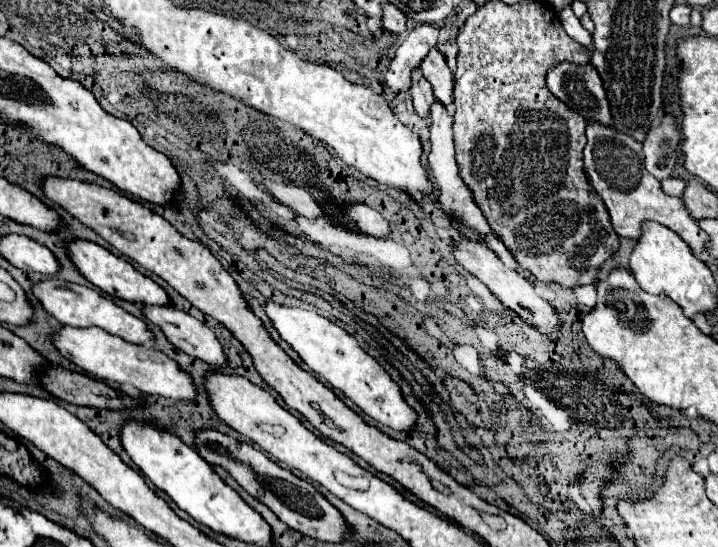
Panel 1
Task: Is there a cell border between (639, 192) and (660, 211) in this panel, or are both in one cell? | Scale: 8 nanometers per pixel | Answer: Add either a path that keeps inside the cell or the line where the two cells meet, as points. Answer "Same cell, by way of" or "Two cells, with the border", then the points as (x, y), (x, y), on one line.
Same cell, by way of (651, 200)

